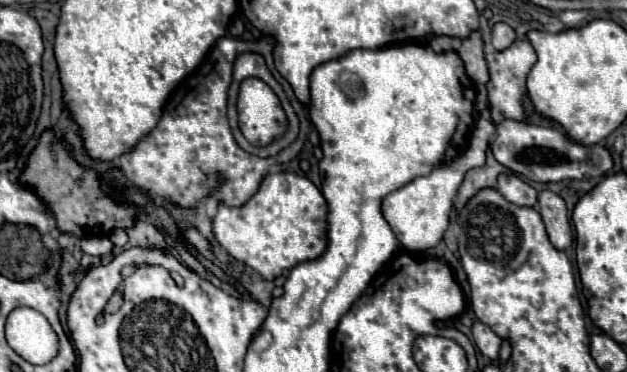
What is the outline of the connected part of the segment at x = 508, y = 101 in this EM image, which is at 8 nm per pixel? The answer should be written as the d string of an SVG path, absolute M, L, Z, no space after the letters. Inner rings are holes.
M516 40L510 48L502 52L492 52L486 56L488 70L490 70L490 82L486 84L488 88L488 106L492 120L498 124L506 118L512 120L524 120L524 108L522 108L522 96L526 94L526 84L524 78L528 76L530 68L536 62L536 52L528 40Z

